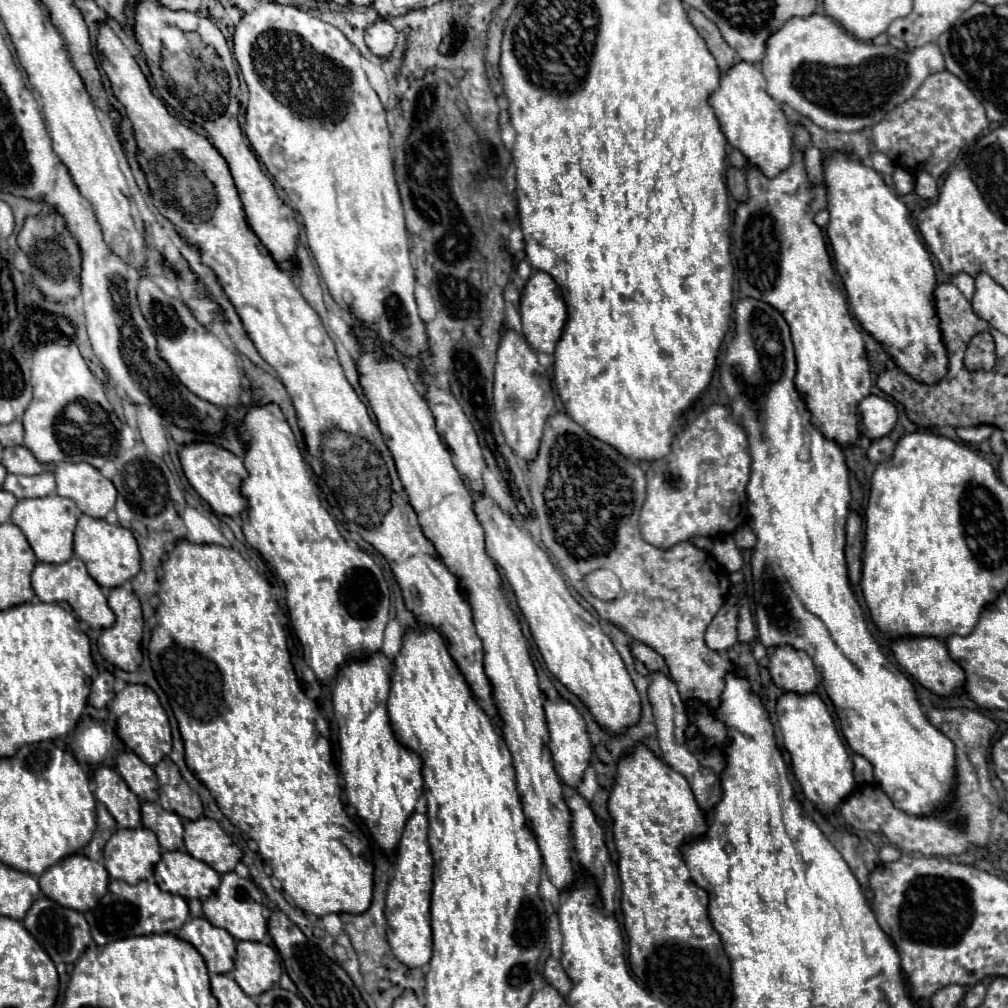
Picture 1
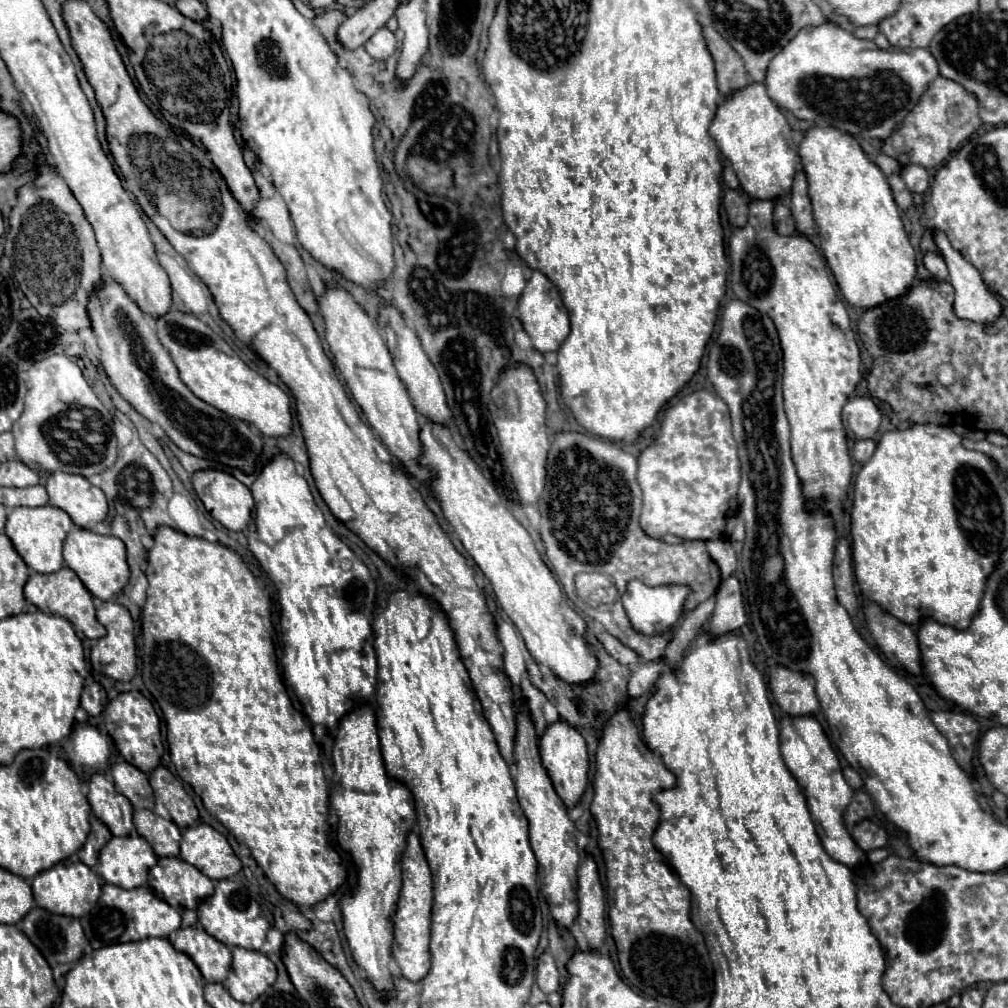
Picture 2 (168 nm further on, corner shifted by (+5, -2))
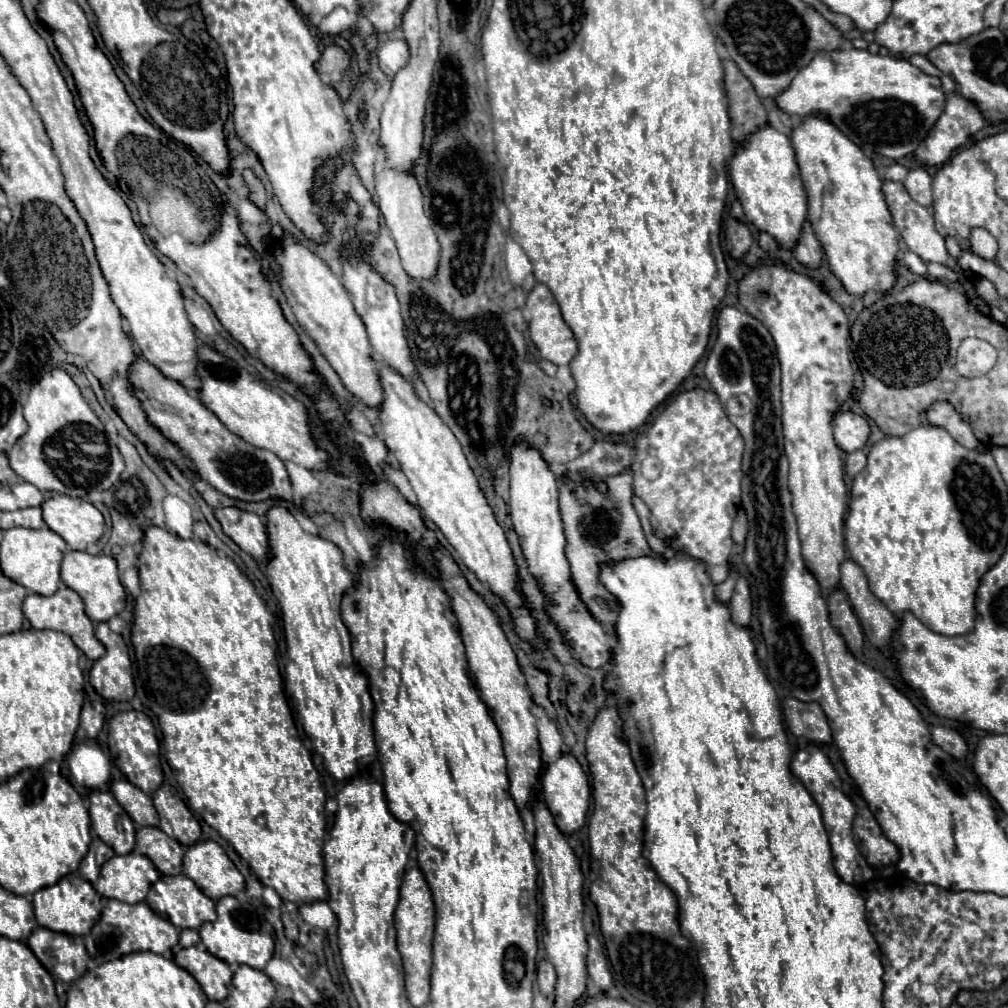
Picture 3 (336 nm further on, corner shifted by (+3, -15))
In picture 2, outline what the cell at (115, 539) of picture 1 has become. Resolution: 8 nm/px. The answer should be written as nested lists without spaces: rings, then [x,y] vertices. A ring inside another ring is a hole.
[[[75,527],[65,539],[63,559],[67,567],[71,567],[79,575],[79,579],[89,589],[89,593],[93,597],[99,597],[101,601],[109,601],[113,599],[113,595],[121,593],[121,589],[127,585],[131,577],[125,543],[115,535],[99,535],[89,529]]]

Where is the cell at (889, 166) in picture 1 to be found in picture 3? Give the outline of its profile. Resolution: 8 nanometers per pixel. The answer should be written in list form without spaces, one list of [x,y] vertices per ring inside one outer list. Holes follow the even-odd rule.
[[[893,164],[893,166],[889,166],[885,170],[885,180],[899,180],[899,182],[903,182],[905,176],[907,176],[907,172],[909,170],[903,164]]]

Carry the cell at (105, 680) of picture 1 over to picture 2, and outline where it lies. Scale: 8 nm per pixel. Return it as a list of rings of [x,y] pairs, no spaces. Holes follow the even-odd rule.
[[[93,685],[93,687],[83,689],[81,707],[89,715],[99,715],[101,713],[101,709],[103,709],[103,689],[101,689],[101,685]]]

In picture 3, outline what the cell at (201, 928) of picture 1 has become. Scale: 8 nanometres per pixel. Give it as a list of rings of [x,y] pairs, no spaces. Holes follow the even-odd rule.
[[[203,946],[181,948],[175,954],[175,962],[199,982],[209,1000],[223,1002],[227,998],[231,986],[231,970],[227,962],[219,960]]]

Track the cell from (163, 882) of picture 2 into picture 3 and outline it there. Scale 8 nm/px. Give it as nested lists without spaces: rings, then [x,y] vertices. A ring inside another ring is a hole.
[[[183,874],[160,878],[151,886],[145,901],[153,911],[169,918],[169,922],[181,930],[197,930],[201,924],[217,918],[215,902]]]

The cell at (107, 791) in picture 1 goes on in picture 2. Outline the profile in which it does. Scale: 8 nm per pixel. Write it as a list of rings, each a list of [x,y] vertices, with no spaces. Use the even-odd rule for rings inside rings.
[[[95,773],[89,779],[89,805],[93,813],[109,827],[113,835],[129,835],[133,829],[131,823],[131,803],[115,791],[113,781],[107,775]]]

